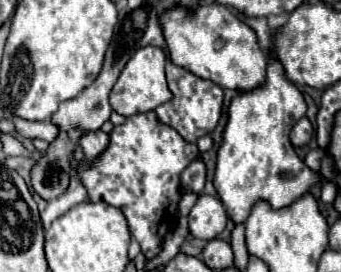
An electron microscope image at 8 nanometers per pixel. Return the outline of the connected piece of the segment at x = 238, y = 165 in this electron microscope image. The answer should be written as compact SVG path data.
M273 58L269 60L265 84L233 98L213 178L215 190L233 224L243 224L259 200L269 202L275 210L287 208L321 182L321 176L305 166L289 142L289 132L305 116L305 110L303 94L285 78L283 66Z

